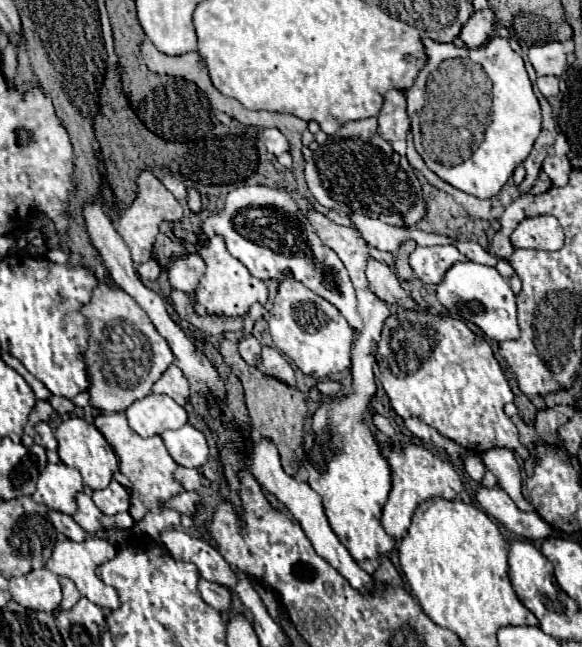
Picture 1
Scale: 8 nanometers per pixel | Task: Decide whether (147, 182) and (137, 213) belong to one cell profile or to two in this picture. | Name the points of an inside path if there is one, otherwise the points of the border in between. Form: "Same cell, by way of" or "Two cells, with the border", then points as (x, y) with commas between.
Same cell, by way of (141, 198)

